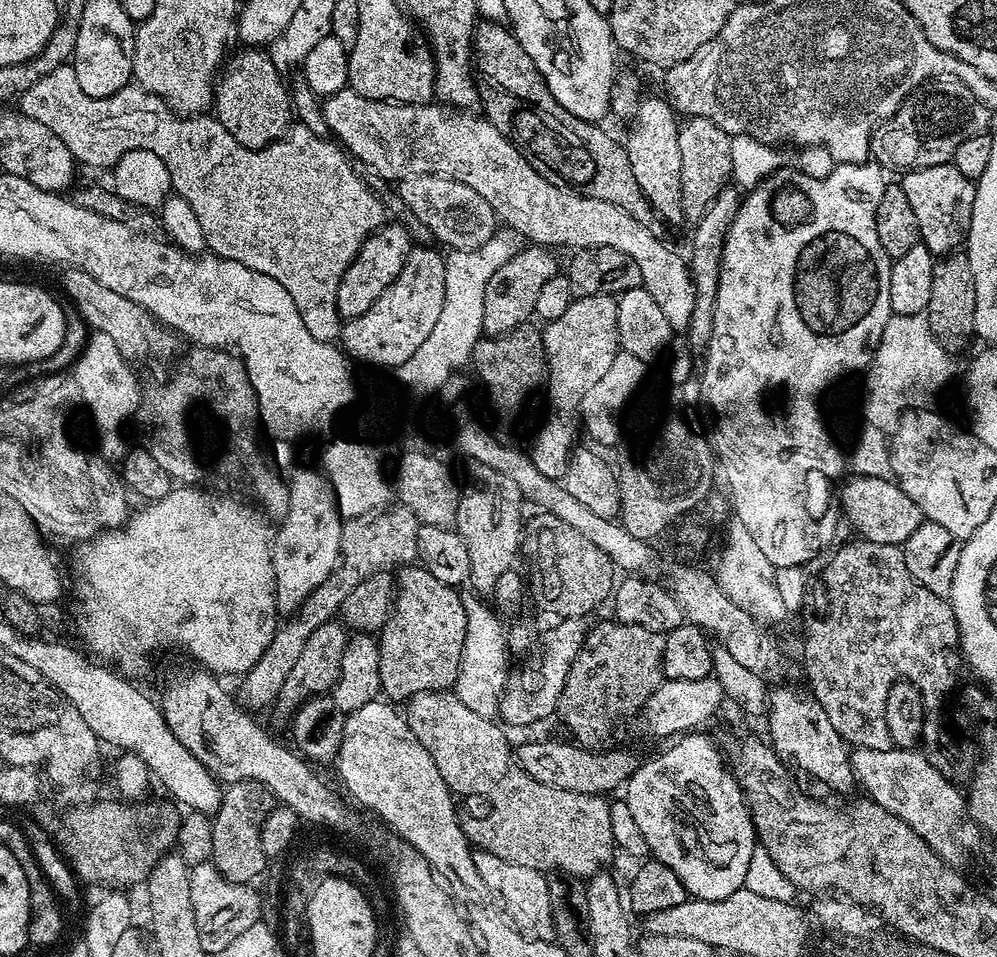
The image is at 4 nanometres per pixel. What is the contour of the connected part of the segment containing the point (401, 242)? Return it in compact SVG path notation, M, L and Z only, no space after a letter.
M388 224L369 232L359 254L350 262L350 266L342 274L340 285L336 291L336 311L345 321L358 318L378 302L378 298L402 274L412 253L414 241L412 236L400 224Z

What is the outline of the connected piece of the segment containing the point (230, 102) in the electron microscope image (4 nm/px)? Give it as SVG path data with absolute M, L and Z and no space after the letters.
M244 51L248 52L238 53L232 61L229 59L219 73L214 88L214 116L242 146L264 148L289 131L288 123L294 120L294 100L290 88L288 92L284 85L285 77L276 68L267 51Z

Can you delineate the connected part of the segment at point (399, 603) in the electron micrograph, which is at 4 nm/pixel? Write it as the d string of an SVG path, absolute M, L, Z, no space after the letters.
M404 566L395 573L392 609L378 633L380 646L380 687L389 701L407 701L422 691L451 689L458 678L459 658L466 642L466 610L461 593L453 585L440 584L422 566Z

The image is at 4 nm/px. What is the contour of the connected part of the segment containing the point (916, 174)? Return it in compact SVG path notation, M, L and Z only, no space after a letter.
M952 162L913 168L901 176L904 177L898 180L898 187L906 194L910 210L914 210L919 243L925 244L936 258L957 251L965 243L972 221L976 197L974 181L959 172Z

